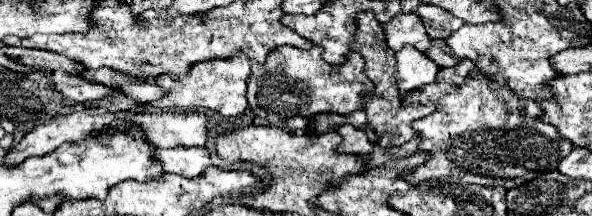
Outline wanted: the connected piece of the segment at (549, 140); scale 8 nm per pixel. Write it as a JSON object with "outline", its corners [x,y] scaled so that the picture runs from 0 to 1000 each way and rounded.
{"outline":[[[780,278],[767,315],[747,315],[740,361],[743,361],[740,380],[720,389],[716,407],[706,407],[686,444],[689,472],[736,481],[733,528],[699,565],[699,593],[713,639],[709,694],[730,713],[730,731],[720,759],[723,806],[767,815],[791,852],[848,861],[861,880],[861,870],[875,870],[878,852],[889,852],[892,833],[902,833],[905,815],[916,815],[919,796],[936,787],[943,750],[970,694],[970,667],[963,648],[953,648],[939,611],[939,593],[912,556],[909,472],[885,463],[882,444],[872,444],[872,426],[865,426],[858,398],[845,398],[828,352],[821,352],[797,278]]]}

